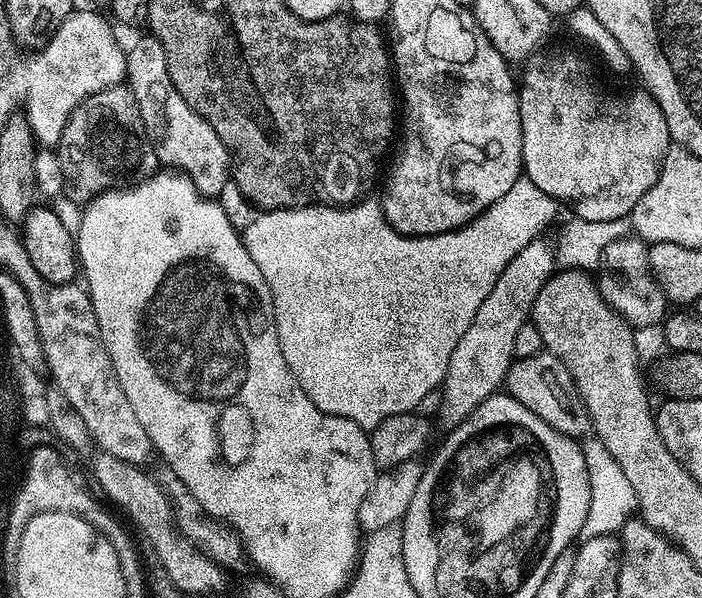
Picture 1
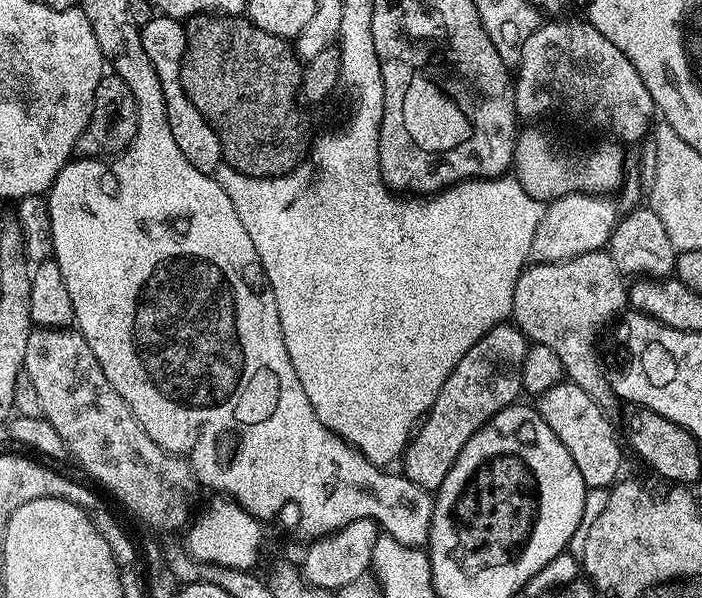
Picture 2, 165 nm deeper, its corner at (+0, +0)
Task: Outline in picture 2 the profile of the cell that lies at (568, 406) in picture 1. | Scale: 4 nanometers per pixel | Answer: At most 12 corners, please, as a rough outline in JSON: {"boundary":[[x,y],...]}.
{"boundary":[[577,384],[538,398],[546,426],[578,466],[580,483],[611,489],[618,428]]}

